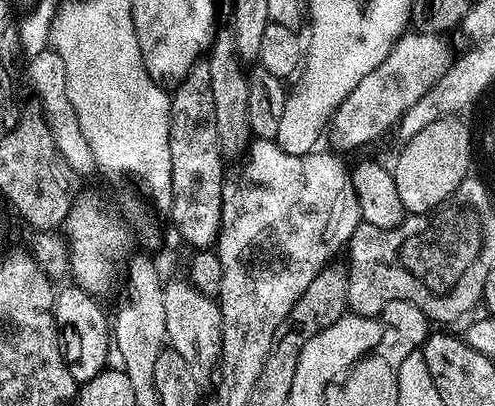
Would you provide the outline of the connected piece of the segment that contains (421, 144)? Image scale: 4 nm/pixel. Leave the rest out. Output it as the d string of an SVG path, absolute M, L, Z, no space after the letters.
M443 116L440 120L422 126L413 136L403 141L404 149L396 156L396 168L391 169L394 186L398 186L398 198L402 198L402 206L408 214L427 214L431 212L431 204L440 200L445 192L452 191L453 185L464 172L465 133L469 125L456 116Z

